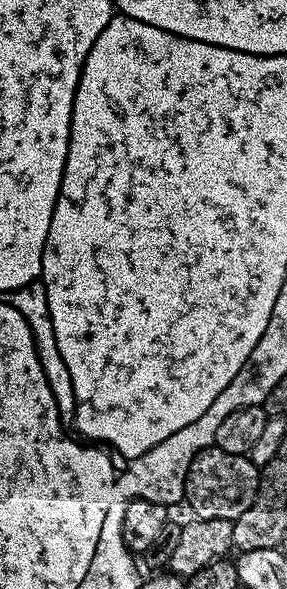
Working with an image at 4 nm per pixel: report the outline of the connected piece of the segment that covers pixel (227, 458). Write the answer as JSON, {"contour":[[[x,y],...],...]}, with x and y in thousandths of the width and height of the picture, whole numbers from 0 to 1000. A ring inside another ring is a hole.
{"contour":[[[746,759],[704,762],[659,793],[641,834],[645,857],[669,864],[669,873],[700,881],[819,883],[882,854],[902,832],[906,791],[875,784],[871,774],[843,769],[801,769]]]}

